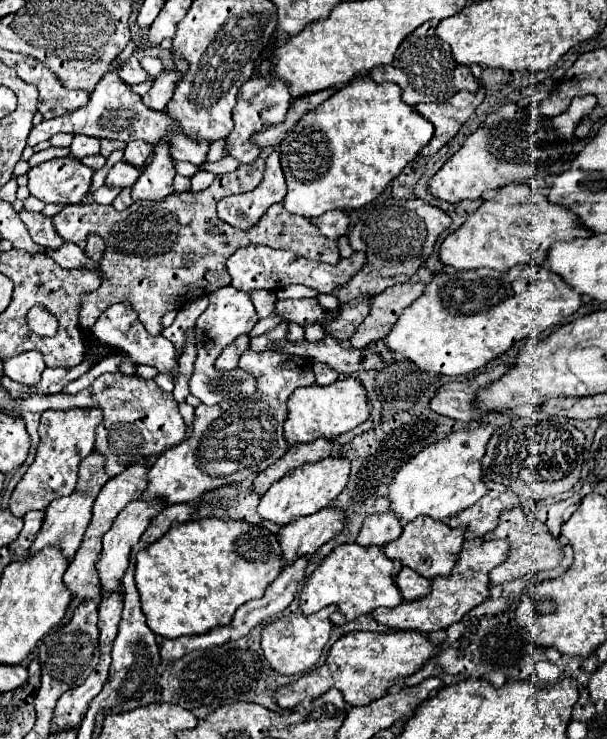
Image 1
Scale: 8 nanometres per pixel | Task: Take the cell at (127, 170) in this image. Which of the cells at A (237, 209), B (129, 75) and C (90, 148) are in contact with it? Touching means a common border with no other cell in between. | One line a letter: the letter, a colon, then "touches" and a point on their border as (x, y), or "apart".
A: apart
B: apart
C: apart

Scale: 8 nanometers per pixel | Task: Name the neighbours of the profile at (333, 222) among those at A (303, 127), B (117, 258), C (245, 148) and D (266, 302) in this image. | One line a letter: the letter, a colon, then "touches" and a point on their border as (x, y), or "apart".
A: touches (338, 209)
B: touches (328, 236)
C: apart
D: apart

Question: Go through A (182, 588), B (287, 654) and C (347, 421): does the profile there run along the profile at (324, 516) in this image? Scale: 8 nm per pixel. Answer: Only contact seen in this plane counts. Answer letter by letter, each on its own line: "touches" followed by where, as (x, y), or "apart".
A: touches (281, 550)
B: apart
C: apart

